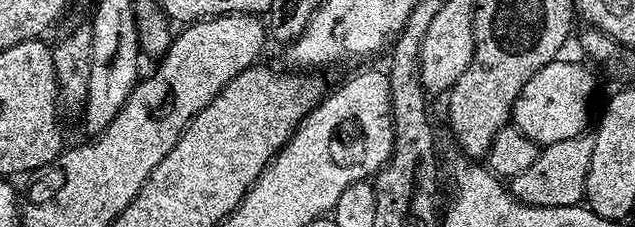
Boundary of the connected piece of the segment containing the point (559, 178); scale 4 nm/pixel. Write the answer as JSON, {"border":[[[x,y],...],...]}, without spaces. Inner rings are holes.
{"border":[[[588,133],[544,147],[530,166],[520,170],[511,179],[513,197],[526,202],[528,206],[578,205],[585,196],[587,168],[591,168],[592,151],[593,139]]]}

